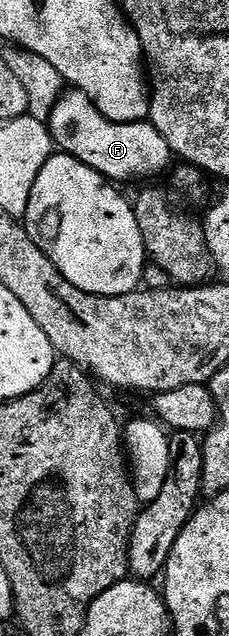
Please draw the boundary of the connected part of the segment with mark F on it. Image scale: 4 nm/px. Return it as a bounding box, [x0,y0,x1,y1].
[46,91,174,182]

